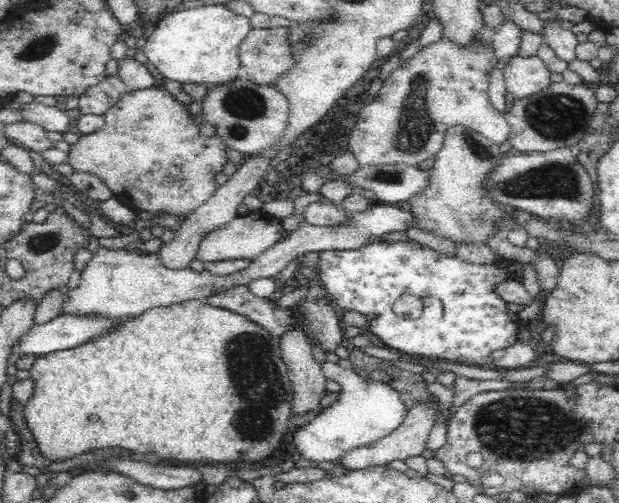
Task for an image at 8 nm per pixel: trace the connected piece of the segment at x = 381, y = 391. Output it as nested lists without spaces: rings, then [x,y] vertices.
[[[331,361],[321,362],[320,365],[328,380],[335,380],[341,384],[341,394],[335,404],[331,404],[327,410],[318,414],[313,422],[294,433],[294,445],[305,460],[338,462],[349,450],[385,438],[403,422],[407,414],[406,402],[399,390],[391,384],[367,384],[361,378],[361,374],[357,376],[355,371],[345,370]]]

